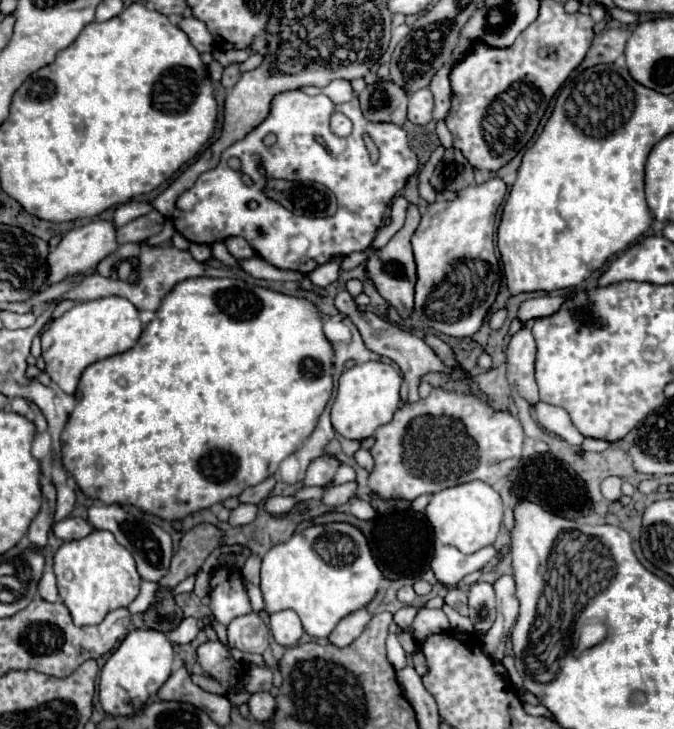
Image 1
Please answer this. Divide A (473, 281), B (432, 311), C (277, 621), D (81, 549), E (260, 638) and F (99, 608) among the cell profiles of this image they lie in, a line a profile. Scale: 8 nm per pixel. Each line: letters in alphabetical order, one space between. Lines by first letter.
A B
C
D F
E

